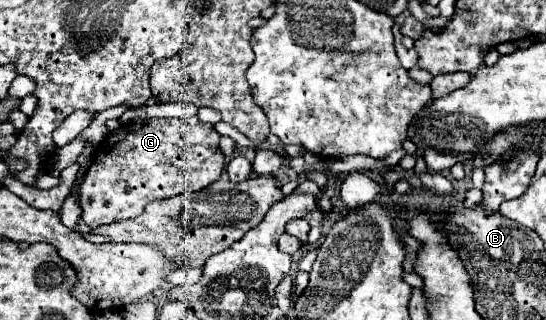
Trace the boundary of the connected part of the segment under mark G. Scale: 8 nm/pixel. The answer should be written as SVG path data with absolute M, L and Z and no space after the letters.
M198 116L192 118L144 118L140 122L126 122L118 130L110 132L104 142L98 144L92 164L86 170L86 180L80 188L82 220L90 228L110 224L124 218L136 218L144 212L148 202L170 198L184 192L198 192L216 182L224 168L224 156L218 148L220 134L212 124L204 124Z

